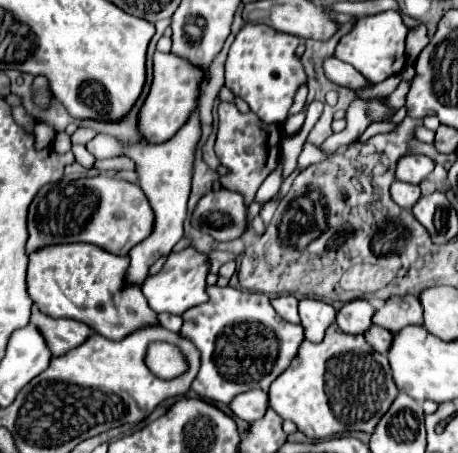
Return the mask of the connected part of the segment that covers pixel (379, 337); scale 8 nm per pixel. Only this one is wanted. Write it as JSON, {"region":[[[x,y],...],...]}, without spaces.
{"region":[[[372,325],[364,337],[378,353],[386,353],[386,349],[390,349],[390,341],[394,341],[394,333],[390,333],[388,329],[382,329],[378,325]]]}

